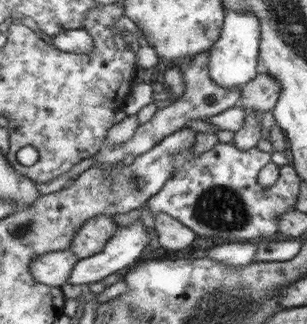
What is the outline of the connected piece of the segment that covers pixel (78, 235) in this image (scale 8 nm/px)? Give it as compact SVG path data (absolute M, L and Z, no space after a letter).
M113 215L94 216L78 228L68 247L78 260L89 258L104 247L106 240L118 227L112 222L111 216Z

